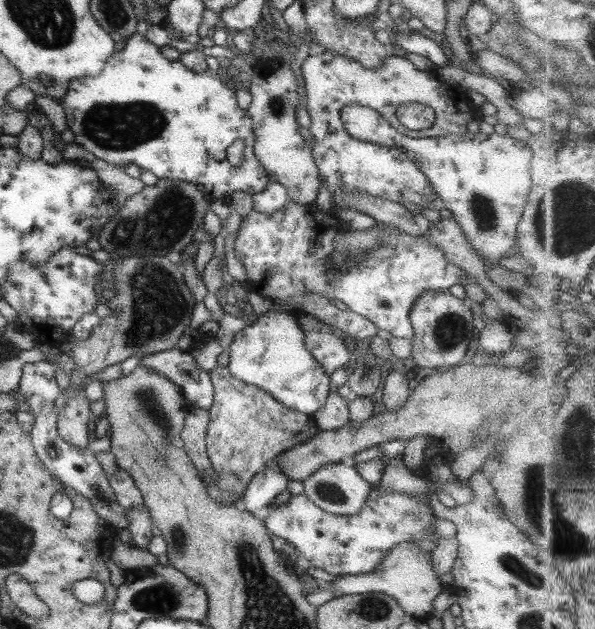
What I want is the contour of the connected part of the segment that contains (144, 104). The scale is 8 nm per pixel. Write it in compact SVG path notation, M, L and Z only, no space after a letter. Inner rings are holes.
M134 34L125 41L120 51L113 51L109 56L101 74L93 78L73 79L69 83L59 104L66 115L66 127L73 134L73 143L114 166L133 163L159 179L203 185L203 191L211 200L222 200L233 191L250 194L263 191L269 181L265 169L253 155L252 121L246 110L237 106L234 91L225 87L216 73L209 69L196 73L179 61L167 60L143 36ZM235 141L243 141L244 158L239 167L233 167L226 160L226 150Z

